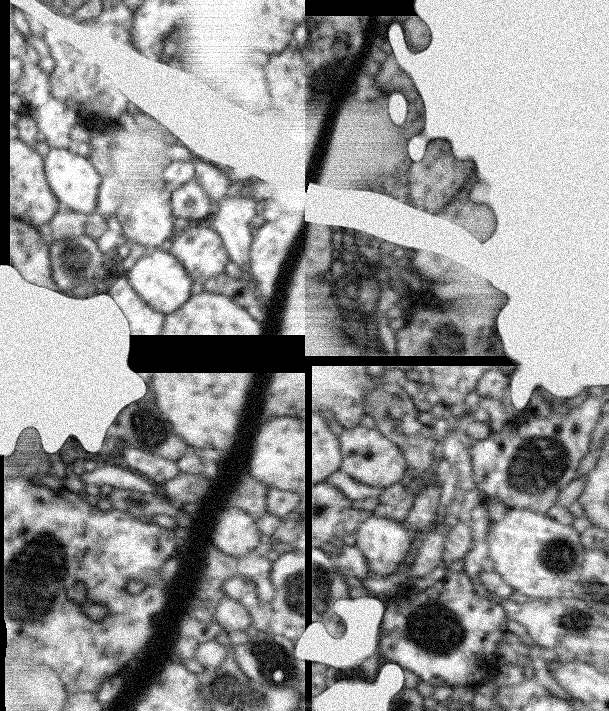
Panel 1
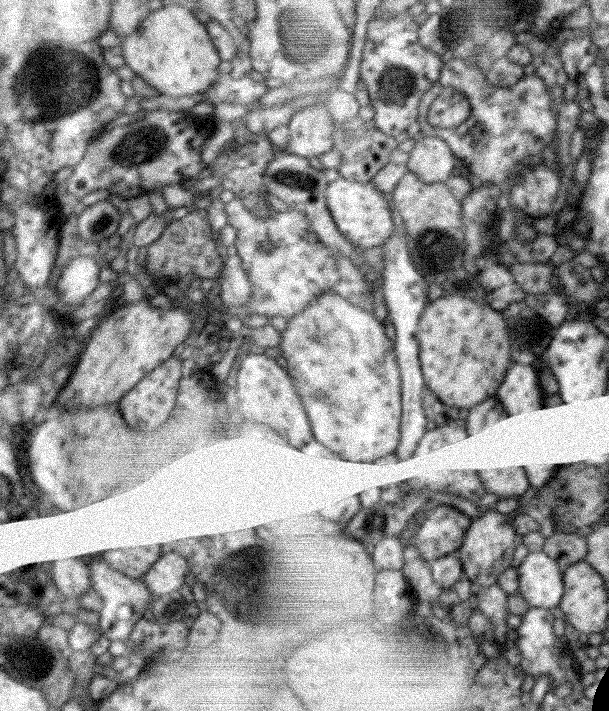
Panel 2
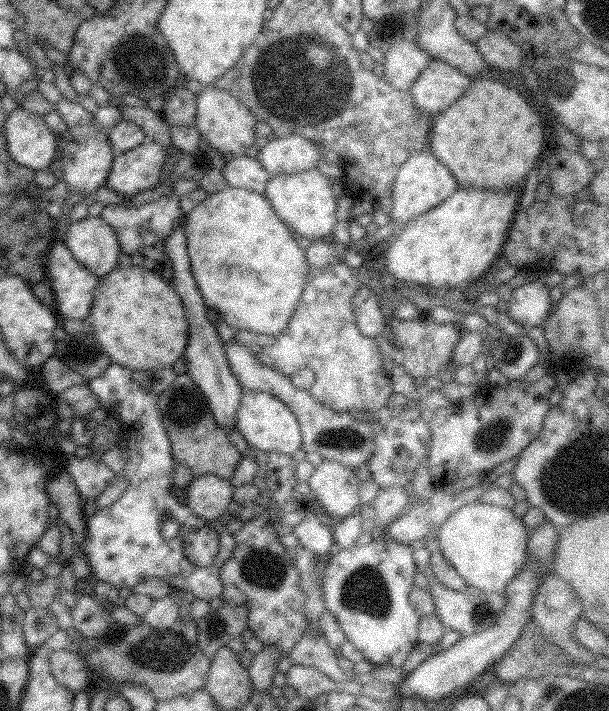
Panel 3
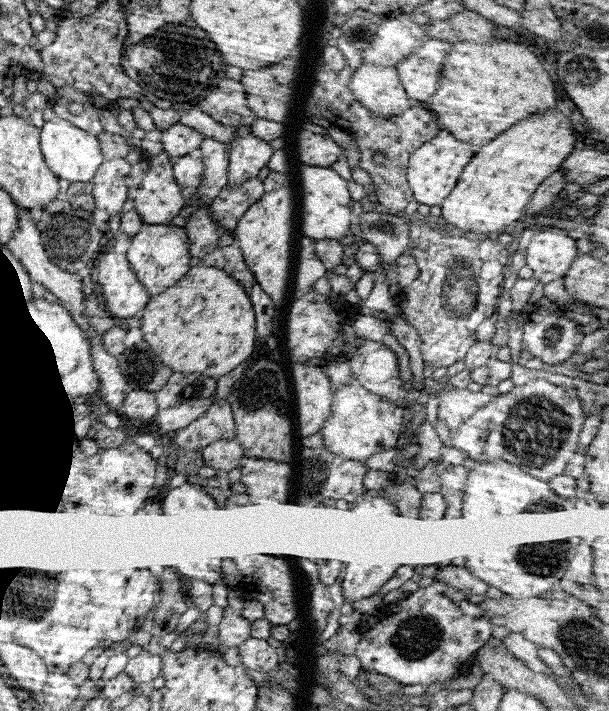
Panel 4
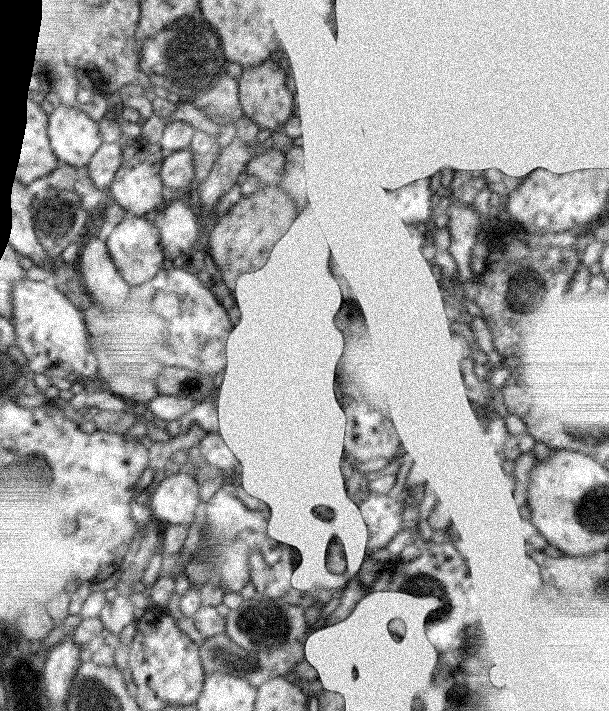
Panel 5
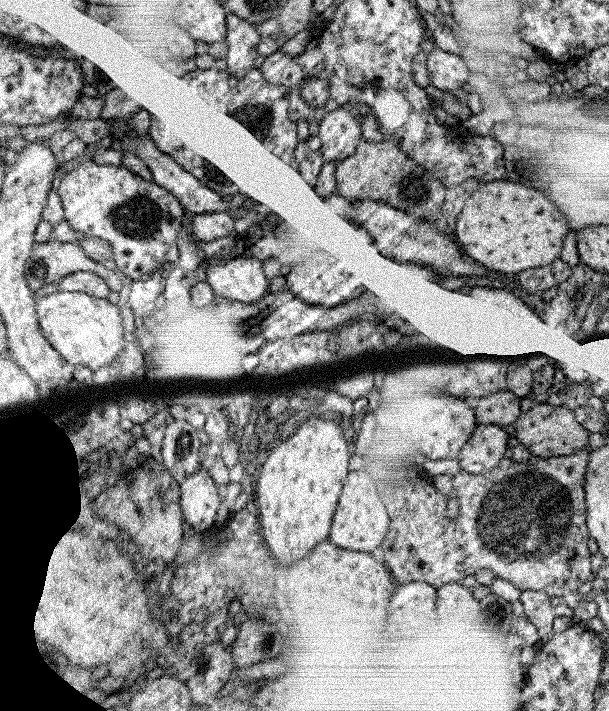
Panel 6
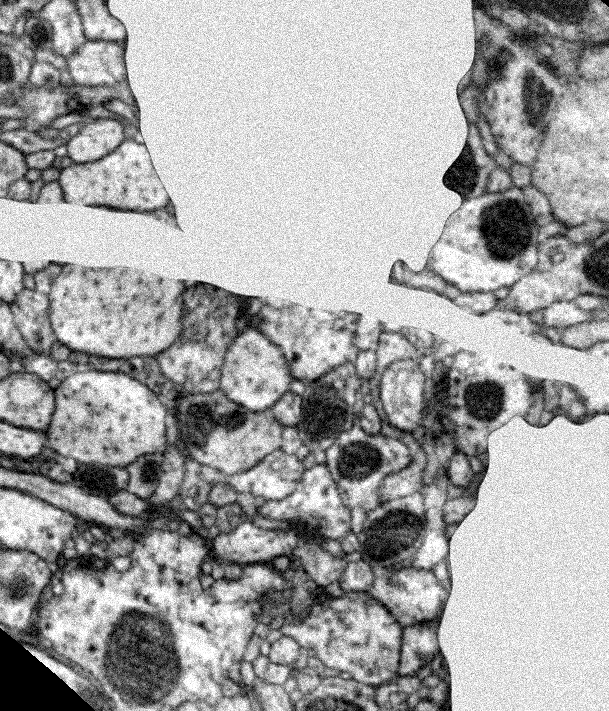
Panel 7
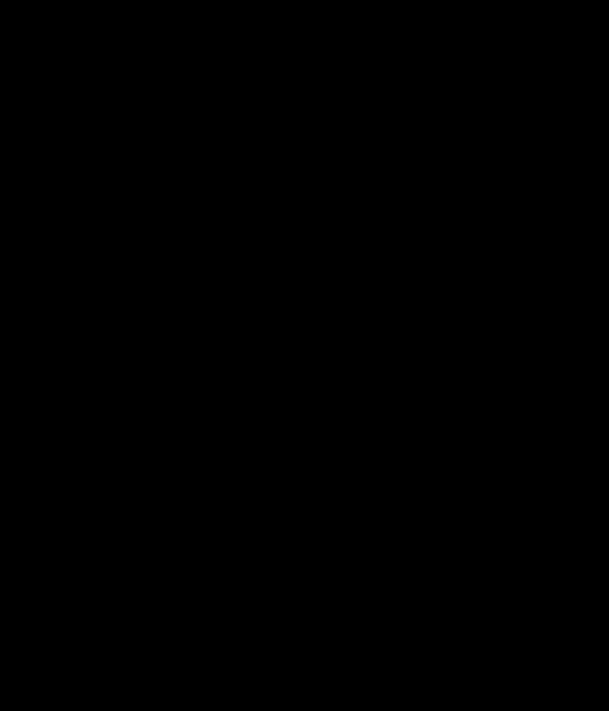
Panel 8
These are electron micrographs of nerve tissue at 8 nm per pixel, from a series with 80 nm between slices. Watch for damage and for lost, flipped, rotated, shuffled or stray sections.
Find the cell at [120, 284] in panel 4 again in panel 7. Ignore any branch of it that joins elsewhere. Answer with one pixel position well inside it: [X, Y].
[17, 443]

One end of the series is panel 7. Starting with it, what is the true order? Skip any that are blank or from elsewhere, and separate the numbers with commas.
7, 4, 5, 1, 2, 3, 6

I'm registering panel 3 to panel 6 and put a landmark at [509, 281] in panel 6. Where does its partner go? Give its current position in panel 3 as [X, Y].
[182, 284]

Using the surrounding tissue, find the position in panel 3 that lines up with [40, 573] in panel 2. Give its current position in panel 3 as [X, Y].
[520, 44]

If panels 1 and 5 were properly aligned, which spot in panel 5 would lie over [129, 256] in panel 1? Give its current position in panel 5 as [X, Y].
[110, 221]

